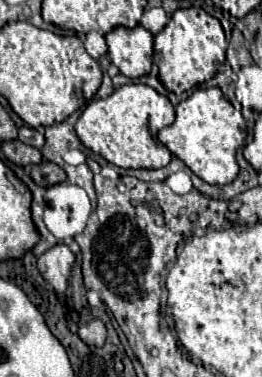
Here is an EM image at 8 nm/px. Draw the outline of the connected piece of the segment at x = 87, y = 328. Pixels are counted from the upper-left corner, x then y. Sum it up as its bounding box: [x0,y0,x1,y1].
[79,320,107,348]

